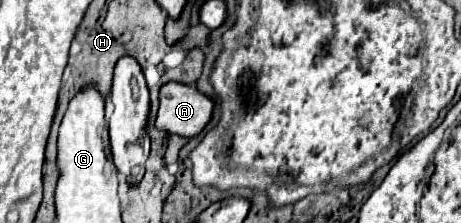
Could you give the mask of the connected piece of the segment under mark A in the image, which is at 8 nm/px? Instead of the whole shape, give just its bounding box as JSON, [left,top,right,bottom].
[155,83,213,137]

